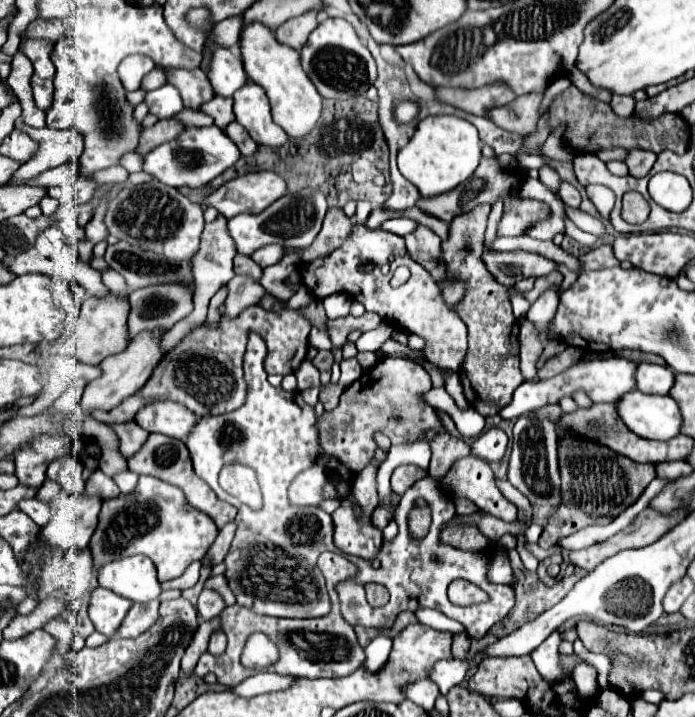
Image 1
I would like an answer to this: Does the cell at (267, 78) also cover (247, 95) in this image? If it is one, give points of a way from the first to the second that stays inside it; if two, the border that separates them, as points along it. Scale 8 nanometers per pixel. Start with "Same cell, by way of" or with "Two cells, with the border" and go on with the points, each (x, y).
Two cells, with the border (248, 80), (258, 84), (258, 86), (261, 86), (266, 91), (274, 122), (279, 124), (289, 137)

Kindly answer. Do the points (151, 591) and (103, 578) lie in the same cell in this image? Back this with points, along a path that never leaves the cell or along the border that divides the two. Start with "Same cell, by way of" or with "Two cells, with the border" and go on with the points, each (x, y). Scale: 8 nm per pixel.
Same cell, by way of (144, 584), (120, 581)

